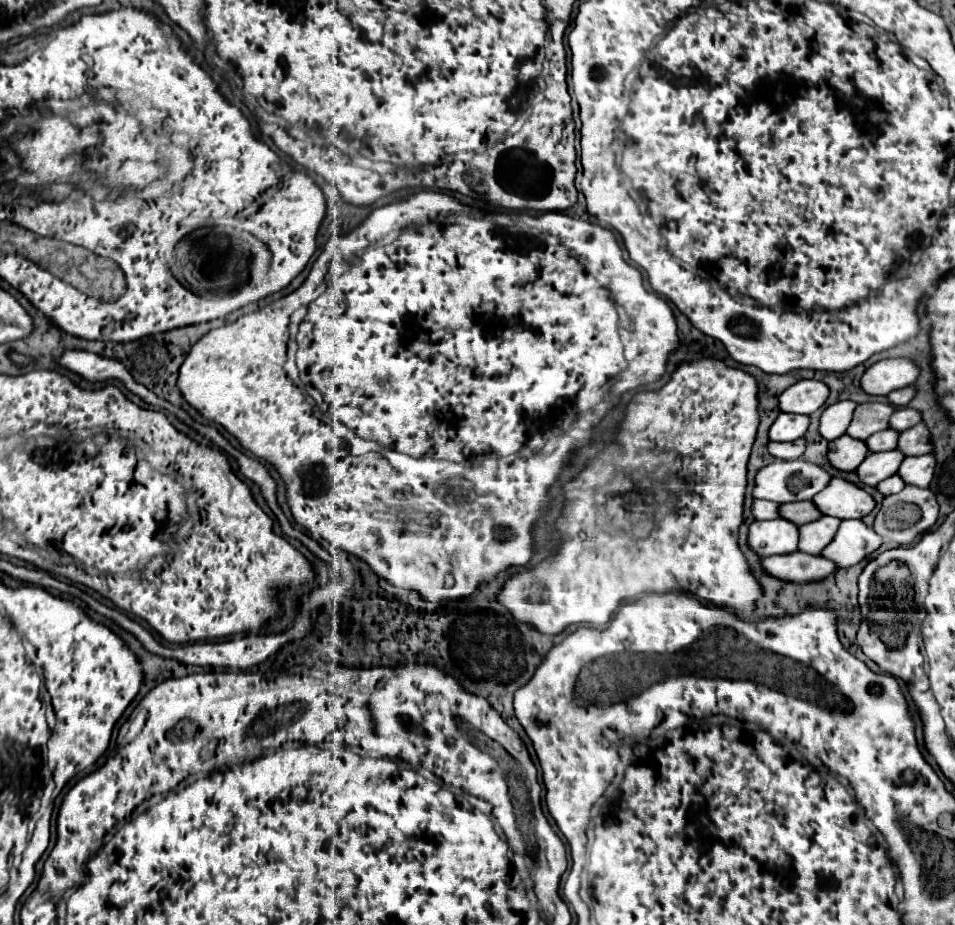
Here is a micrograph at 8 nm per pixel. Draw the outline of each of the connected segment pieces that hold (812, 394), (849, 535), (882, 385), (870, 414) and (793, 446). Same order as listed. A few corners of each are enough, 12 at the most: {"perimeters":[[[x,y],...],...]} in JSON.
{"perimeters":[[[799,380],[779,396],[787,414],[811,416],[825,404],[829,388]],[[843,520],[821,556],[849,568],[875,552],[881,536]],[[907,358],[879,360],[861,376],[871,396],[887,396],[917,380]],[[881,402],[857,404],[847,434],[867,440],[889,428],[895,408]],[[805,440],[769,442],[767,450],[777,460],[797,460]]]}

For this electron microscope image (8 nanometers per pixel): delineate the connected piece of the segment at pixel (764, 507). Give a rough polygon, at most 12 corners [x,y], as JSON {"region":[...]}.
{"region":[[753,500],[755,520],[779,518],[779,504],[769,500]]}

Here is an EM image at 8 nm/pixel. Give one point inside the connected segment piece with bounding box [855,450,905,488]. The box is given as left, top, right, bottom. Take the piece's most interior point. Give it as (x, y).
(876, 467)

